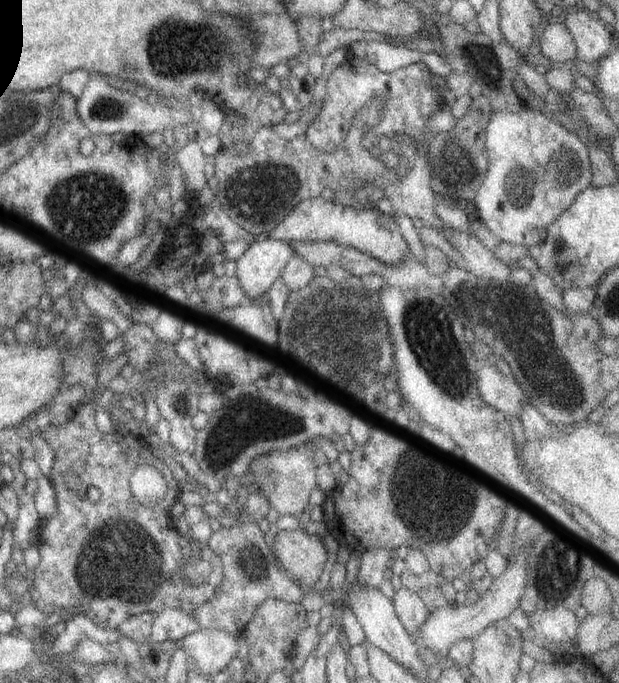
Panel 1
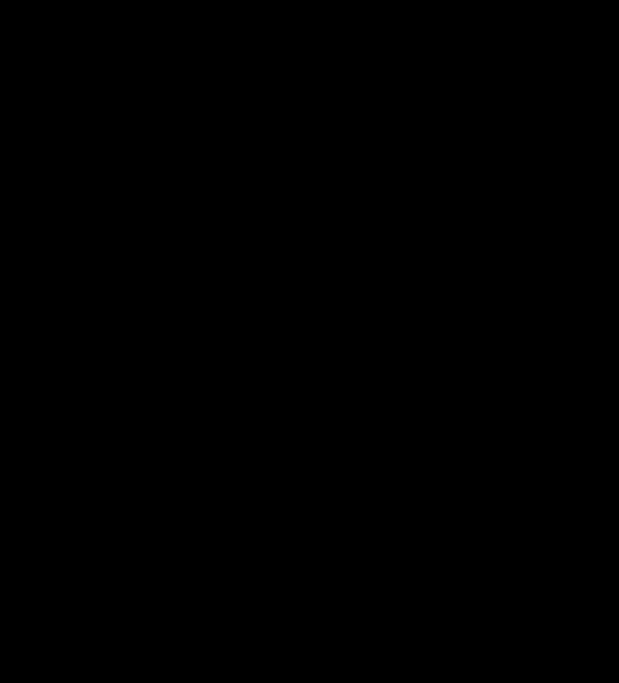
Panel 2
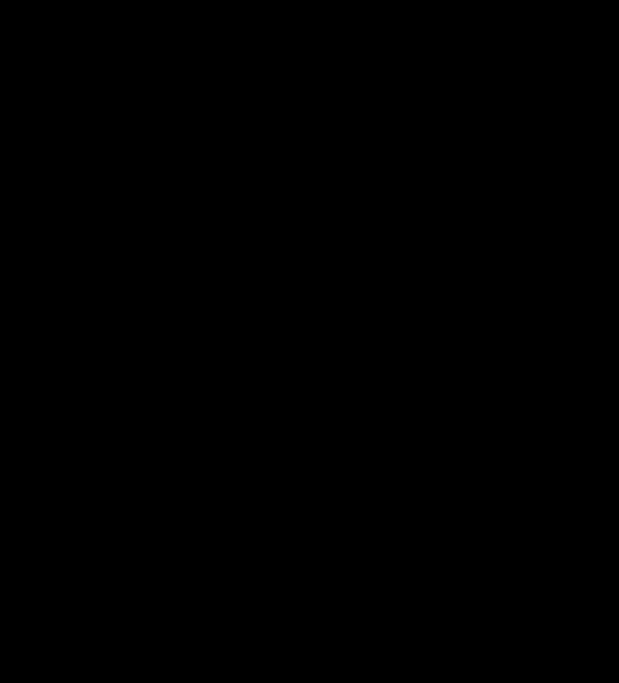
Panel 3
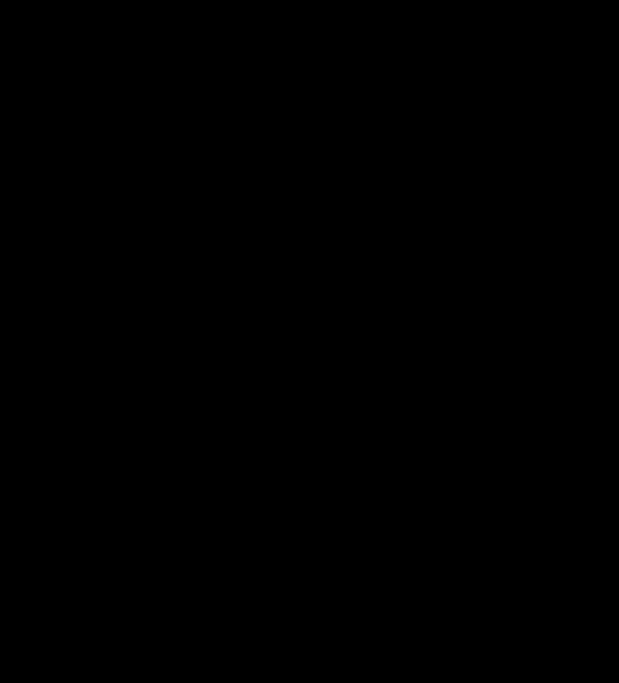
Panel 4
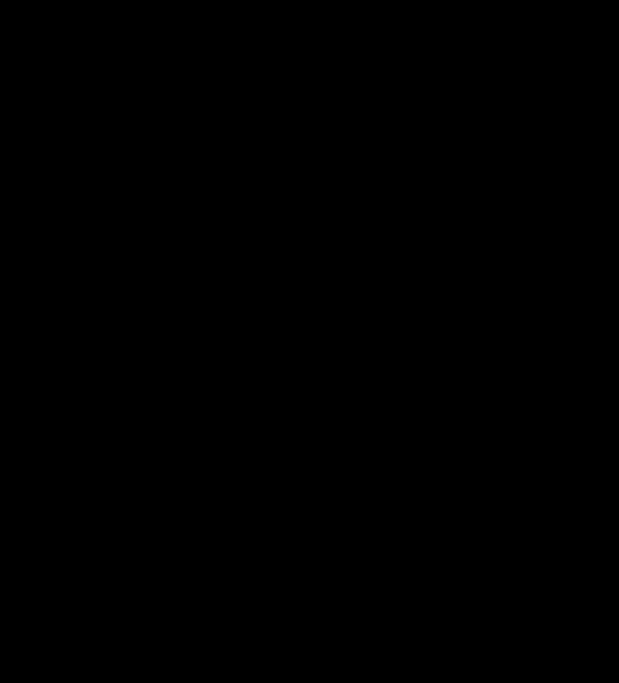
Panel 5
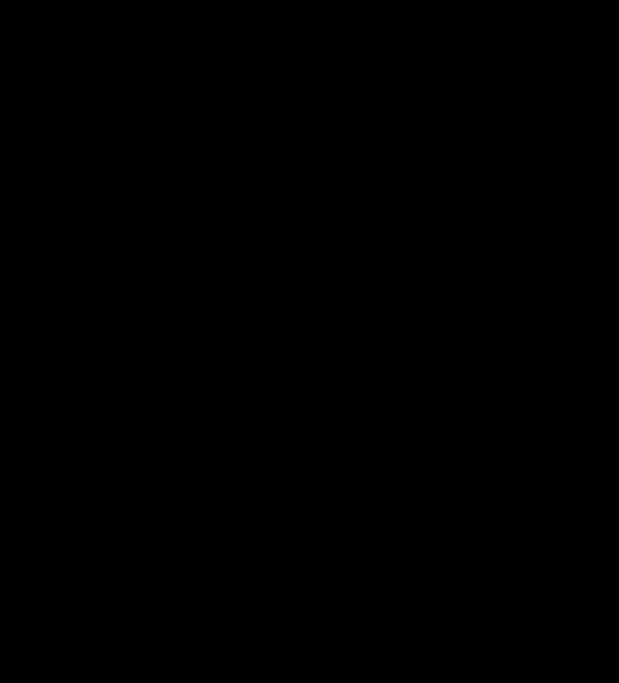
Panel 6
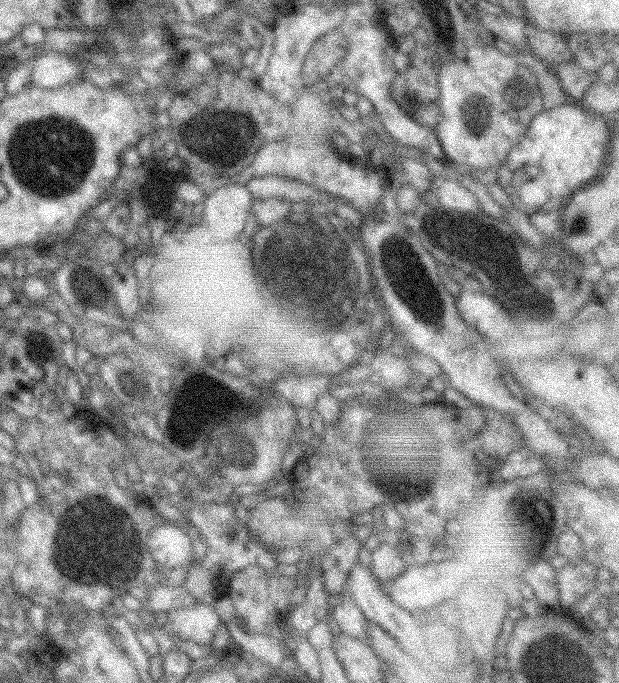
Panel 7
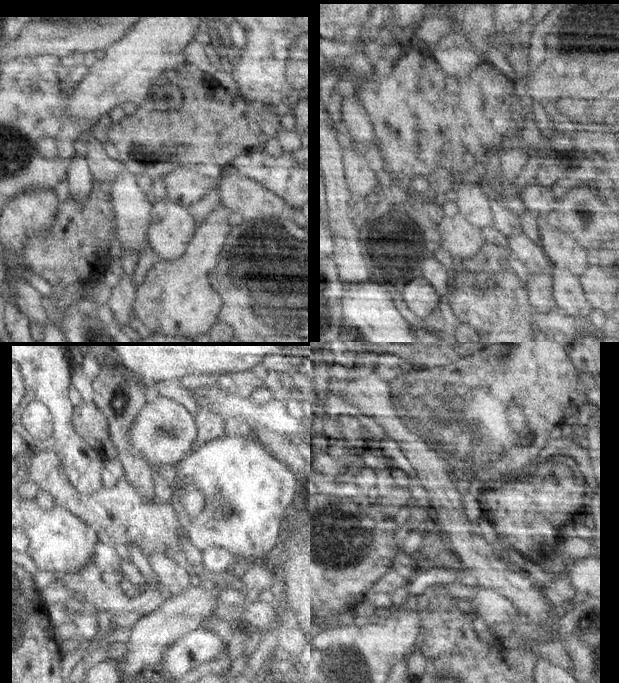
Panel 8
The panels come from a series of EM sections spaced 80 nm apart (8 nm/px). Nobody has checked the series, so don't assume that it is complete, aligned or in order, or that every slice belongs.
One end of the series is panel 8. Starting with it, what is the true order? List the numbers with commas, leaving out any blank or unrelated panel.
8, 7, 1

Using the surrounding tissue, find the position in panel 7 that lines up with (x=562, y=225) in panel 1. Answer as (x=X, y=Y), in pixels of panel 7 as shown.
(x=518, y=149)

